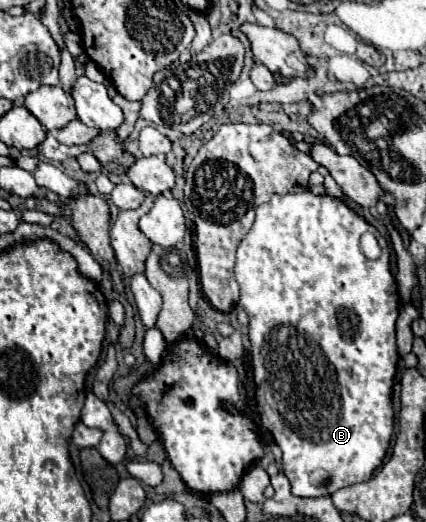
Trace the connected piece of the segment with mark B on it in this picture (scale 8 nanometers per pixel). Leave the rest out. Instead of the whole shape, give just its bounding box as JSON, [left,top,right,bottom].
[236,191,400,497]

